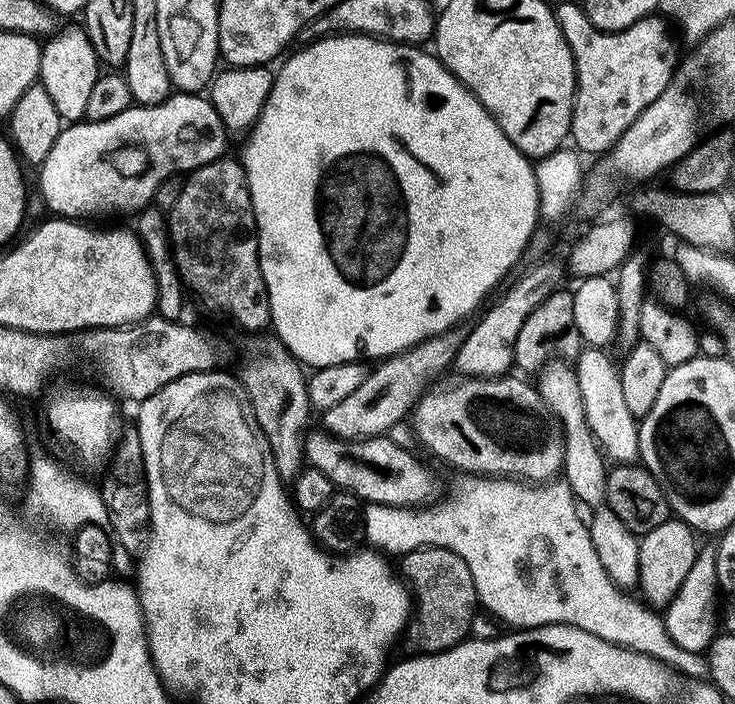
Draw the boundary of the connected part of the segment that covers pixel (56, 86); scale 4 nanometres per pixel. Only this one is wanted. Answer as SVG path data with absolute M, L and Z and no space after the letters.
M83 27L63 28L47 37L43 41L44 48L42 44L39 49L38 84L46 90L46 94L50 94L50 102L54 102L54 110L58 110L61 121L80 122L86 117L86 102L90 98L94 82L102 74L102 65Z

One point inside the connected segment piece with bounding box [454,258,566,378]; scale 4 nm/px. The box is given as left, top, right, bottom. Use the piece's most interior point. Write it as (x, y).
(486, 351)

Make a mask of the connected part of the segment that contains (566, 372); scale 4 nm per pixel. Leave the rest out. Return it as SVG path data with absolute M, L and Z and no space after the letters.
M549 361L537 375L536 389L543 398L544 404L556 416L563 430L564 467L569 493L579 502L588 507L600 504L606 499L606 478L608 468L603 453L587 426L585 410L580 394L580 386L575 369L565 361Z

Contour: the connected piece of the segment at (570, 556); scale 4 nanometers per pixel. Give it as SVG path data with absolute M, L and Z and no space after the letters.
M475 474L457 475L457 480L453 482L452 489L448 492L448 497L437 499L435 502L418 508L388 508L384 504L365 503L364 520L362 519L362 536L365 541L369 540L373 549L379 550L384 554L405 554L425 546L444 547L446 550L453 551L462 558L466 566L469 567L470 575L473 578L473 584L476 587L479 603L485 608L488 607L494 615L506 623L512 624L513 629L523 630L525 628L541 628L544 624L569 624L575 628L586 630L598 638L602 638L611 644L620 644L623 648L631 648L633 652L642 652L646 655L655 657L677 673L685 672L688 678L703 679L708 676L708 661L699 652L691 652L683 649L667 632L663 619L651 607L643 603L630 600L620 588L611 580L610 574L603 569L602 562L599 561L598 553L591 544L591 536L588 533L588 526L585 521L578 518L576 513L577 501L571 495L556 492L555 483L548 482L543 486L537 486L532 482L525 482L515 478L505 478L503 476L477 476Z

